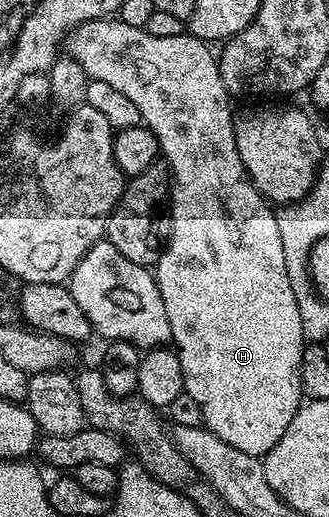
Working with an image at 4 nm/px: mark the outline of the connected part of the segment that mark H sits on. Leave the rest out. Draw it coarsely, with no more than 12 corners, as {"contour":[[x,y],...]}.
{"contour":[[83,22],[68,59],[169,166],[155,265],[204,427],[261,458],[307,343],[208,43]]}

